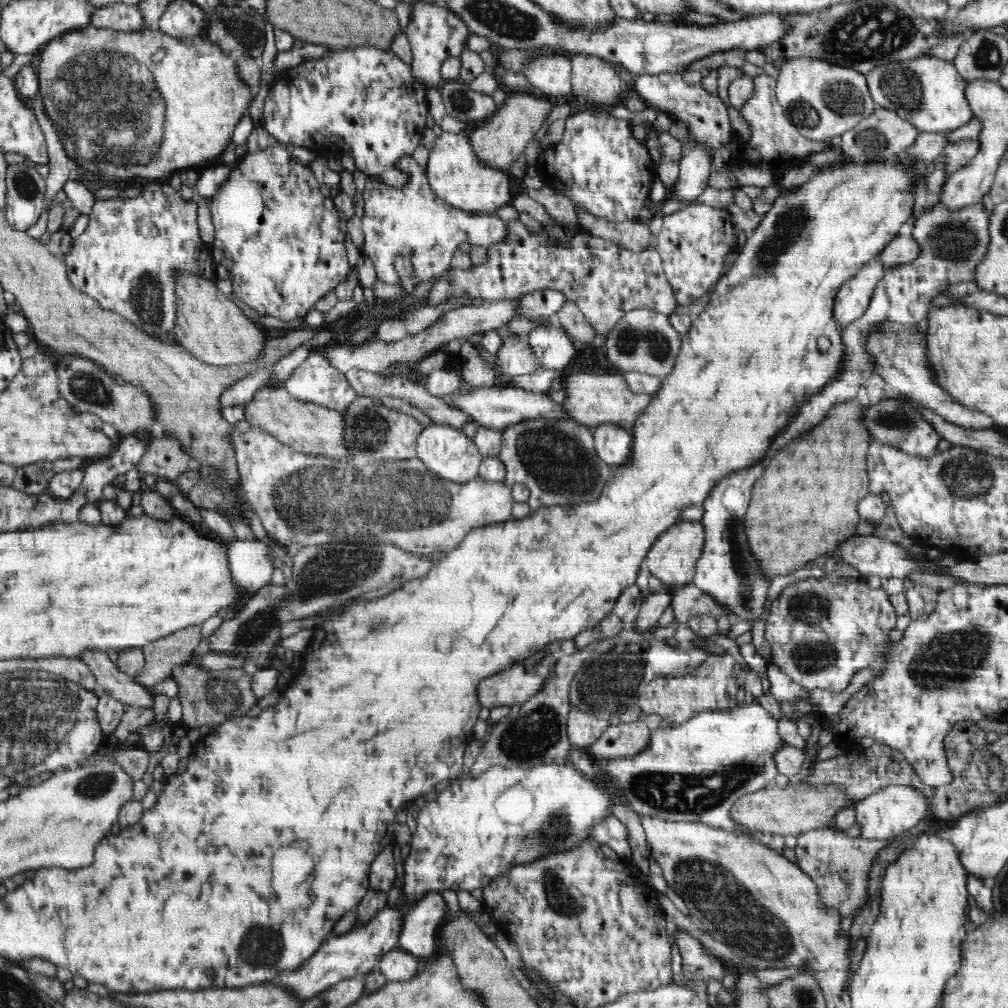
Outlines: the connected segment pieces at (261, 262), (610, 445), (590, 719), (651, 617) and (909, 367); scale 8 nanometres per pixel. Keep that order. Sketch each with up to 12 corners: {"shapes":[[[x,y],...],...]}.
{"shapes":[[[274,144],[210,197],[233,292],[304,318],[348,276],[347,221]],[[615,424],[593,431],[595,451],[612,467],[631,460],[631,433]],[[570,704],[567,735],[588,749],[610,722]],[[671,590],[644,598],[631,628],[638,632],[656,629],[657,621],[671,606]],[[884,321],[867,350],[888,391],[960,428],[993,418],[937,385],[924,332]]]}

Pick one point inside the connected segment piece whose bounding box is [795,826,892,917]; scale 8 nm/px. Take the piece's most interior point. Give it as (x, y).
(839, 865)

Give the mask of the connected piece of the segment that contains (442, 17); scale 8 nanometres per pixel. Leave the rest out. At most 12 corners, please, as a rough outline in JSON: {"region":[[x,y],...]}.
{"region":[[412,3],[404,33],[411,73],[437,85],[466,50],[468,25],[440,5]]}

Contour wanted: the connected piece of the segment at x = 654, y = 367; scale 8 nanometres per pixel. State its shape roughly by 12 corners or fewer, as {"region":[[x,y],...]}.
{"region":[[627,312],[605,339],[621,372],[672,372],[681,345],[669,315]]}

